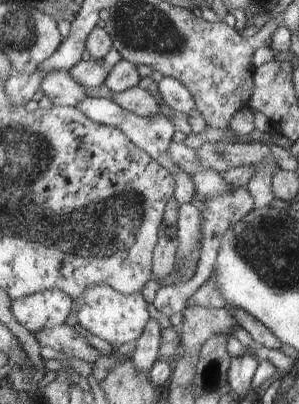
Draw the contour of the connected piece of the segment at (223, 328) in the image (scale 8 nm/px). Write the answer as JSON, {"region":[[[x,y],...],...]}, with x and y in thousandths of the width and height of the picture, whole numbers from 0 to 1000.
{"region":[[[622,757],[595,817],[602,847],[619,866],[609,911],[595,911],[595,941],[569,946],[569,960],[645,960],[659,923],[659,896],[676,881],[676,856],[716,832],[766,832],[803,807],[789,782],[753,760]]]}

